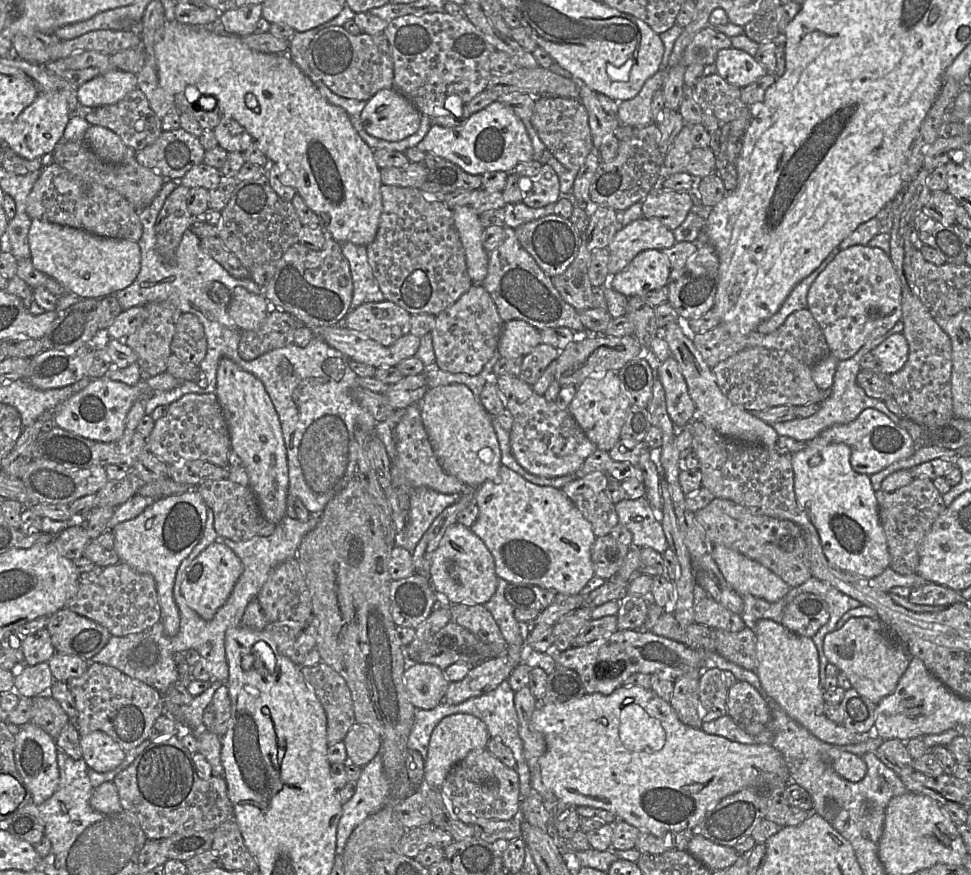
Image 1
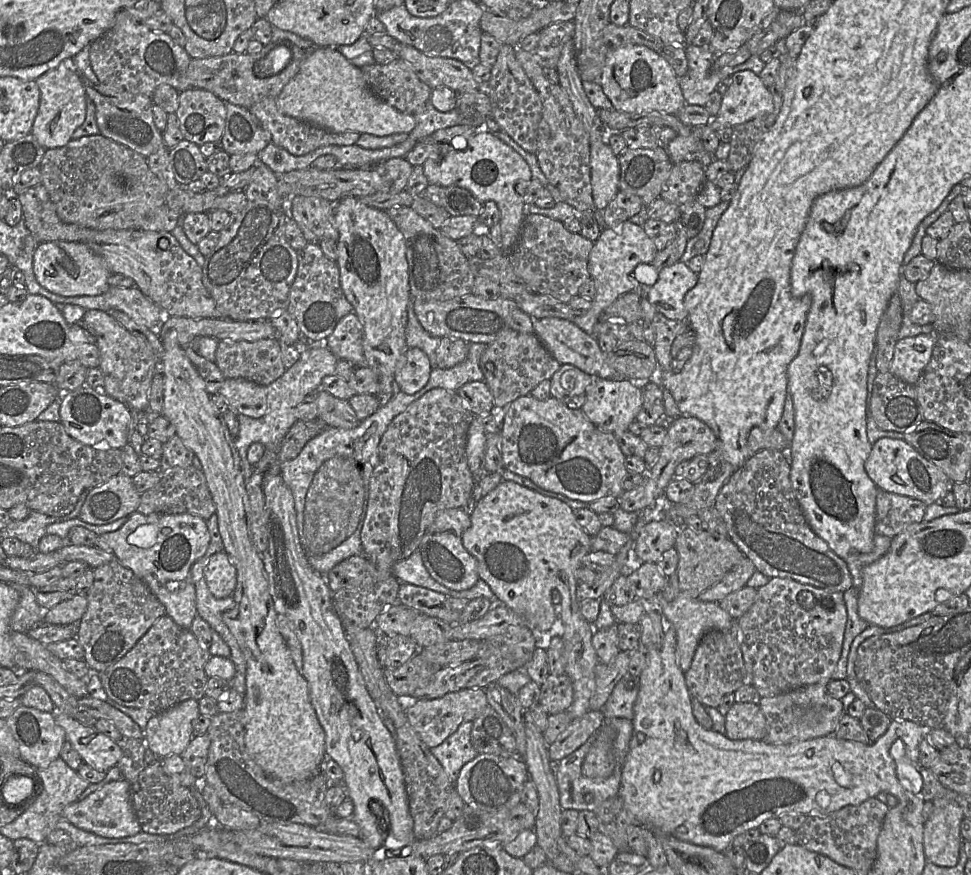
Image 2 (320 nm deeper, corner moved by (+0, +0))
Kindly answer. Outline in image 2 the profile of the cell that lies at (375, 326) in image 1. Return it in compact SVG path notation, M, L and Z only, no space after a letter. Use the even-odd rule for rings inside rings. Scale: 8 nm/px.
M354 312L338 322L327 338L326 346L339 360L346 360L355 368L367 367L363 350L363 326Z

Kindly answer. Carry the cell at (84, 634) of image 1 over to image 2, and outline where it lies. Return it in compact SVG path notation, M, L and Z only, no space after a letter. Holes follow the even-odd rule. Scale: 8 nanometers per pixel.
M117 560L92 569L95 577L94 583L86 596L88 601L87 611L79 622L76 639L84 648L84 661L89 668L101 673L122 659L152 625L166 615L166 609L146 583Z

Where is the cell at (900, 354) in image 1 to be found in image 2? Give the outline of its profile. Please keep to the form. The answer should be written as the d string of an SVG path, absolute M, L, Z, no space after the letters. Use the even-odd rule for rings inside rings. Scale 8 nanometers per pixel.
M920 334L899 339L894 347L889 372L914 385L929 363L938 334Z

